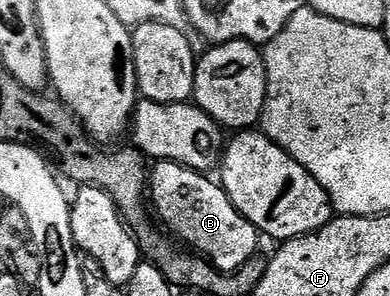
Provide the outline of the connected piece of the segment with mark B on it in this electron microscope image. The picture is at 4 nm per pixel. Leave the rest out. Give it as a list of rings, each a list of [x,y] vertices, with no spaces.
[[[157,162],[156,165],[152,167],[149,176],[147,194],[151,199],[152,209],[155,211],[159,222],[159,217],[161,217],[162,223],[160,222],[160,225],[162,227],[165,225],[166,228],[164,227],[164,229],[168,231],[174,239],[182,238],[182,240],[185,241],[182,243],[184,243],[186,247],[192,248],[217,270],[221,270],[225,274],[236,274],[239,268],[243,268],[243,264],[247,264],[247,262],[258,253],[257,238],[259,239],[259,231],[241,215],[235,208],[235,204],[231,204],[231,200],[227,196],[225,189],[214,181],[214,179],[212,182],[209,177],[210,175],[208,173],[192,170],[183,164]]]

